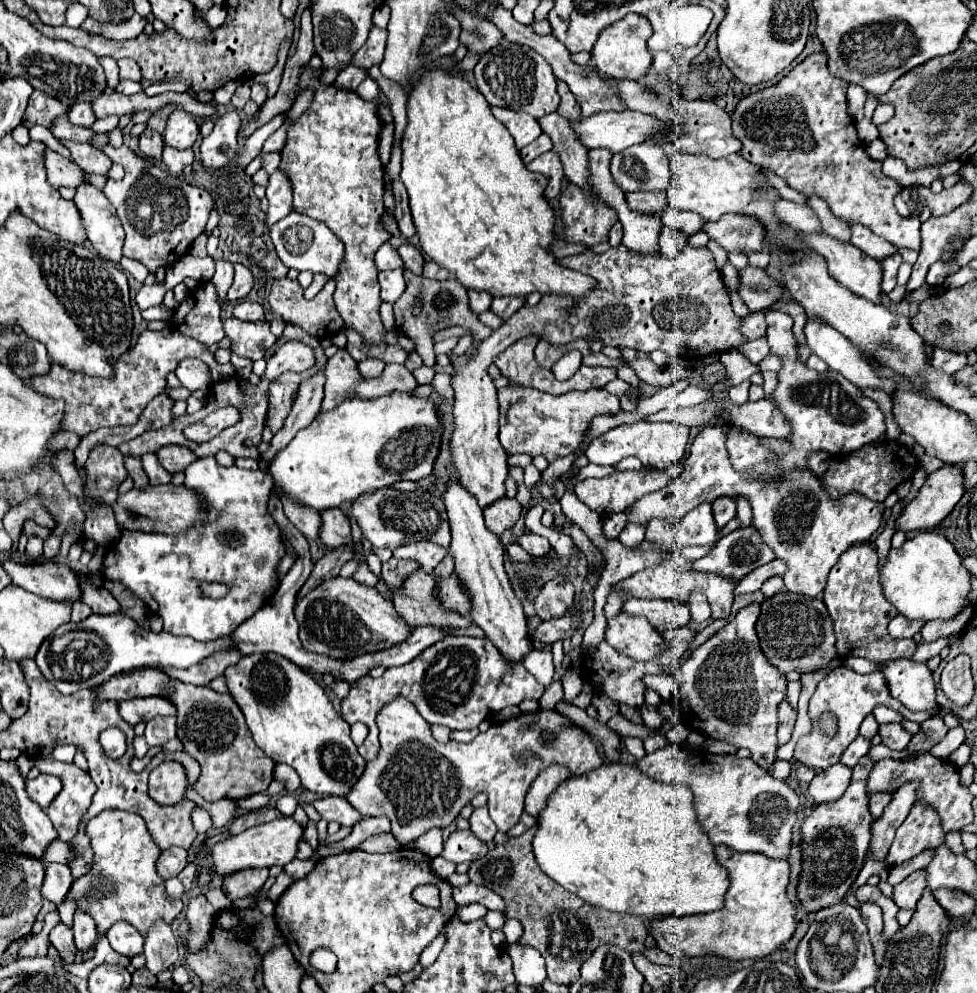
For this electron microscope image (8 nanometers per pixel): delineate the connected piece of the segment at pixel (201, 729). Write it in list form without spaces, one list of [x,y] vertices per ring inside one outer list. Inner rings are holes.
[[[140,666],[128,674],[116,674],[110,682],[94,688],[98,698],[108,700],[128,700],[128,698],[142,698],[142,696],[164,696],[178,708],[178,738],[184,742],[184,752],[196,758],[202,766],[200,778],[192,788],[204,800],[220,800],[220,798],[246,798],[256,792],[264,792],[272,782],[276,762],[270,760],[252,740],[250,730],[246,726],[244,714],[240,706],[234,702],[230,694],[218,694],[206,686],[194,686],[178,682],[168,674]]]

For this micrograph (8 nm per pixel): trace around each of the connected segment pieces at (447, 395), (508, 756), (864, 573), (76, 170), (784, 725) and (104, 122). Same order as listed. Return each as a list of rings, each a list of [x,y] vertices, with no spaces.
[[[438,374],[438,376],[432,380],[432,388],[434,388],[434,392],[438,394],[438,398],[442,398],[442,400],[448,402],[448,404],[452,404],[454,392],[452,392],[450,376],[448,376],[448,374]]]
[[[394,698],[378,712],[378,728],[380,728],[380,754],[376,760],[366,764],[362,778],[346,796],[348,802],[362,814],[362,816],[386,816],[392,822],[392,834],[400,844],[416,840],[424,832],[432,828],[448,828],[460,816],[460,810],[472,802],[472,798],[480,792],[488,794],[488,802],[492,808],[492,820],[500,826],[502,832],[514,828],[524,812],[524,798],[526,790],[530,790],[530,782],[546,770],[546,766],[562,764],[574,776],[588,774],[602,766],[600,752],[592,736],[574,722],[568,722],[556,710],[538,710],[530,714],[522,714],[518,718],[510,718],[498,724],[492,724],[486,732],[480,732],[470,744],[464,742],[448,742],[440,744],[430,730],[430,724],[418,716],[414,704],[408,698]]]
[[[866,542],[858,546],[850,546],[846,554],[832,566],[822,600],[830,612],[836,632],[836,648],[838,656],[862,656],[868,660],[892,660],[892,658],[910,658],[916,650],[916,642],[908,640],[894,640],[886,626],[898,614],[898,610],[886,600],[882,594],[880,584],[880,570],[878,570],[878,554]]]
[[[50,148],[46,150],[44,162],[46,162],[46,172],[48,172],[48,182],[54,188],[60,188],[60,186],[78,188],[82,186],[82,182],[88,182],[86,172],[74,160],[68,160],[60,156],[58,152],[52,152]]]
[[[782,700],[778,704],[778,744],[786,744],[792,736],[792,728],[796,722],[796,710],[792,710],[792,706]]]
[[[110,116],[110,118],[96,120],[94,126],[90,126],[90,130],[98,134],[98,132],[110,132],[110,130],[114,130],[116,126],[118,126],[118,118],[116,118],[116,116]]]

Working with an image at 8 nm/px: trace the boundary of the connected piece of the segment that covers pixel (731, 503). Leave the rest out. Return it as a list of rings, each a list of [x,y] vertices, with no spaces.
[[[718,498],[712,504],[712,510],[714,510],[716,526],[718,526],[718,530],[722,530],[736,516],[736,500],[732,500],[732,498]]]

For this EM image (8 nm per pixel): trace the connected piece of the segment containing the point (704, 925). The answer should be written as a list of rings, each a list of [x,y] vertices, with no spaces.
[[[716,846],[716,858],[730,874],[724,908],[696,916],[660,918],[648,926],[648,932],[671,956],[716,956],[736,962],[766,958],[788,942],[796,930],[796,906],[786,894],[790,866],[786,860],[770,860],[754,852],[736,852],[728,846]]]

